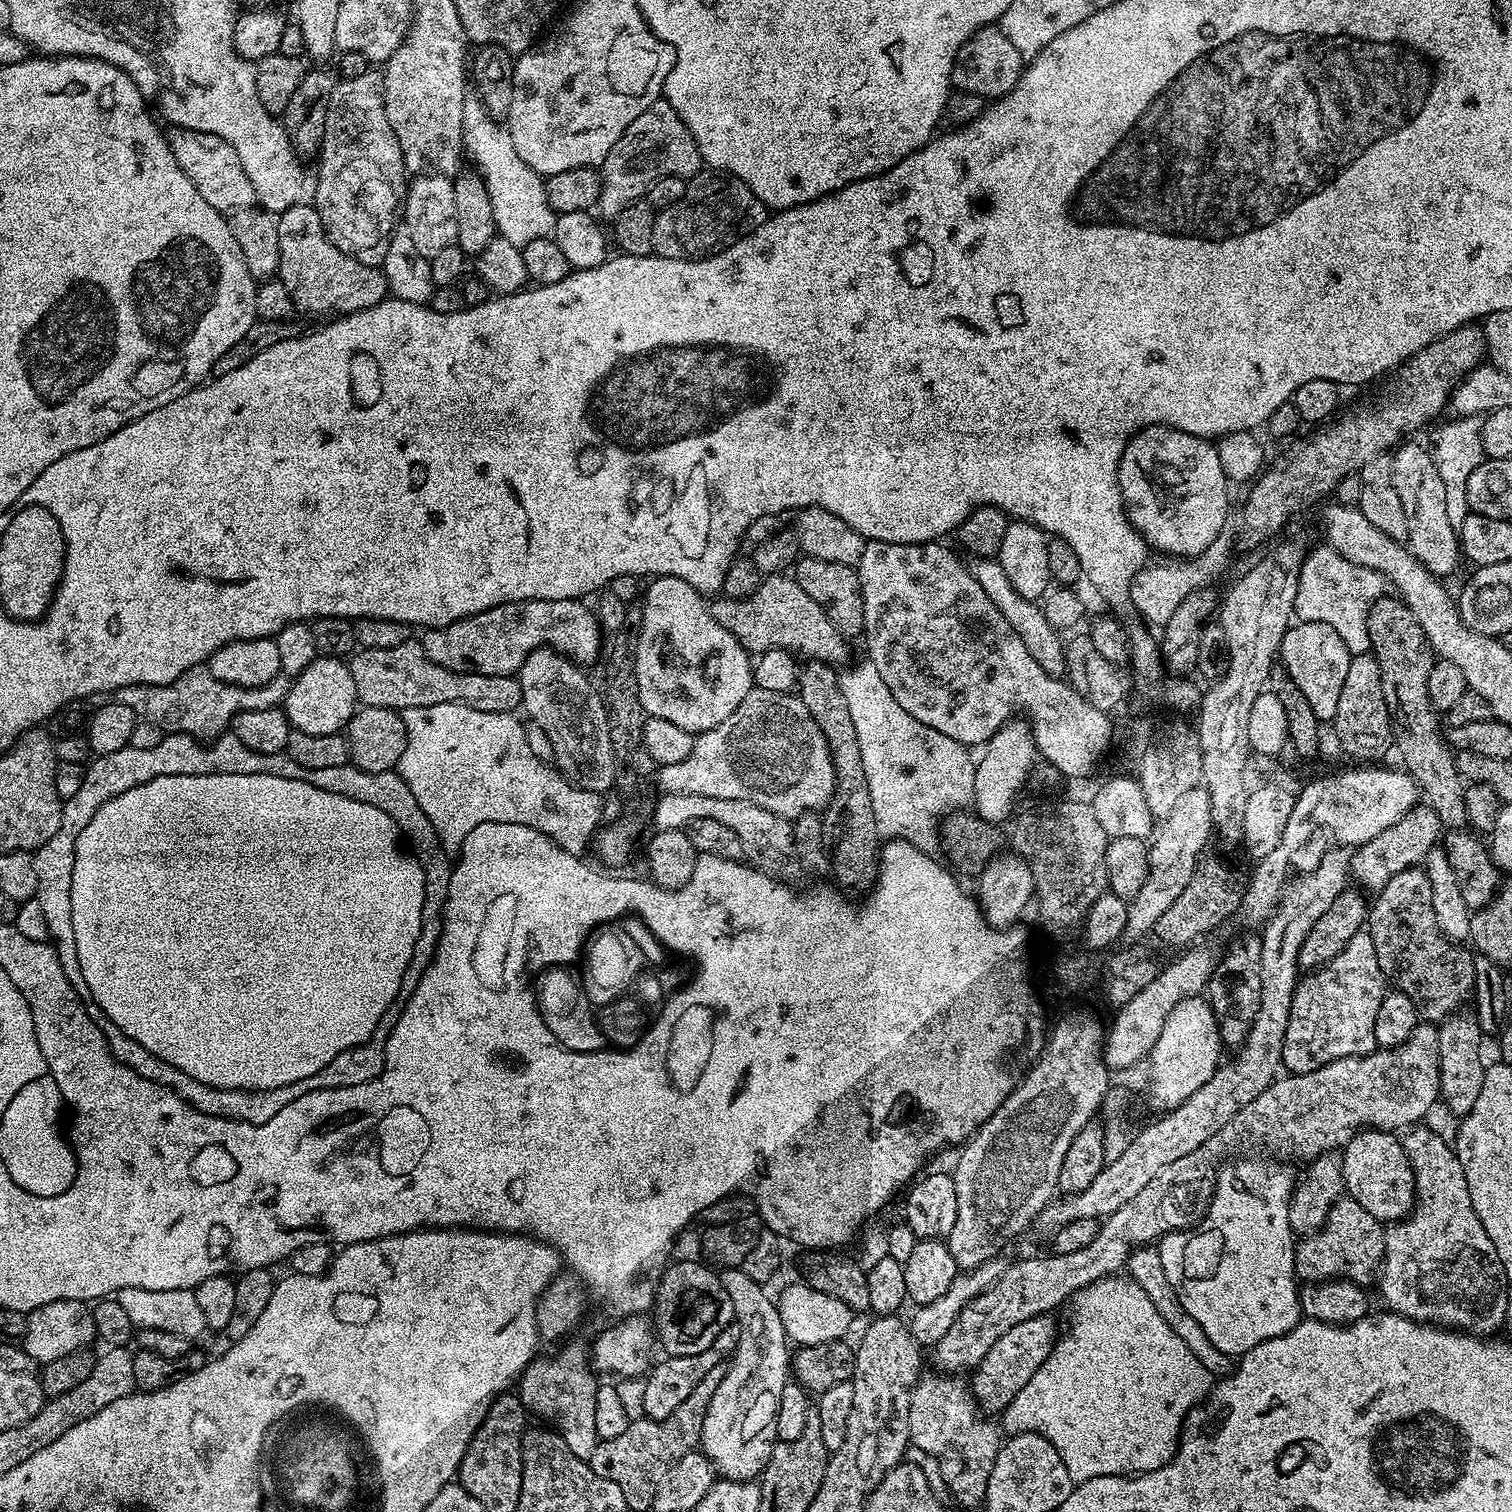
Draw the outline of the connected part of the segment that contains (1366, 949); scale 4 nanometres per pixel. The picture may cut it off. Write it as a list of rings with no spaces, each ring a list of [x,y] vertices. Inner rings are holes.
[[[1361,930],[1323,968],[1309,971],[1293,990],[1290,1018],[1282,1046],[1282,1064],[1289,1073],[1309,1072],[1347,1056],[1367,1056],[1377,1047],[1374,1018],[1386,991],[1374,942]]]

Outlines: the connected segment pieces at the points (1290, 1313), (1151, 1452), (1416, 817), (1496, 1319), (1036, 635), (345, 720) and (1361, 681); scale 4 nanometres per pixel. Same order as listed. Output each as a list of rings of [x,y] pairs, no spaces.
[[[1232,1158],[1219,1169],[1218,1183],[1210,1196],[1212,1220],[1220,1224],[1220,1240],[1204,1240],[1199,1230],[1166,1233],[1162,1252],[1166,1278],[1180,1293],[1186,1314],[1202,1326],[1202,1334],[1230,1358],[1239,1358],[1258,1342],[1286,1334],[1302,1319],[1296,1274],[1296,1249],[1288,1207],[1292,1201],[1294,1172],[1268,1160]]]
[[[1127,1274],[1106,1275],[1100,1280],[1093,1281],[1092,1284],[1085,1284],[1084,1287],[1072,1293],[1071,1304],[1072,1325],[1069,1326],[1068,1333],[1065,1336],[1063,1333],[1057,1339],[1052,1353],[1042,1362],[1042,1366],[1038,1366],[1038,1370],[1034,1370],[1034,1378],[1030,1378],[1030,1382],[1026,1382],[1026,1386],[1022,1386],[1022,1390],[1018,1390],[1014,1402],[1010,1402],[1004,1409],[1002,1413],[1003,1431],[1008,1434],[1036,1432],[1042,1438],[1046,1438],[1052,1443],[1054,1450],[1058,1450],[1073,1482],[1099,1476],[1131,1476],[1158,1470],[1175,1456],[1176,1446],[1180,1439],[1180,1429],[1184,1426],[1184,1418],[1188,1411],[1196,1407],[1212,1389],[1213,1373],[1208,1372],[1206,1366],[1202,1366],[1202,1362],[1198,1362],[1198,1358],[1194,1358],[1194,1350],[1190,1350],[1190,1346],[1186,1346],[1186,1342],[1182,1342],[1182,1338],[1178,1338],[1178,1334],[1174,1334],[1174,1330],[1170,1330],[1170,1326],[1166,1326],[1166,1318],[1162,1318],[1162,1314],[1158,1314],[1154,1302],[1150,1302],[1146,1290],[1142,1290],[1142,1286],[1138,1286],[1138,1282],[1134,1282]]]
[[[1417,803],[1394,826],[1382,830],[1378,838],[1370,838],[1370,842],[1359,845],[1350,856],[1350,876],[1357,880],[1359,887],[1365,893],[1375,894],[1381,892],[1394,878],[1394,874],[1402,874],[1402,870],[1423,865],[1424,859],[1430,854],[1432,848],[1437,847],[1442,836],[1442,825],[1438,814],[1427,803]]]
[[[1413,1126],[1403,1133],[1402,1143],[1404,1153],[1412,1167],[1412,1173],[1416,1179],[1416,1202],[1412,1205],[1411,1212],[1403,1220],[1389,1223],[1384,1230],[1384,1262],[1378,1273],[1378,1285],[1380,1284],[1380,1296],[1385,1300],[1387,1307],[1411,1320],[1419,1320],[1426,1324],[1434,1324],[1441,1328],[1450,1328],[1457,1332],[1467,1332],[1469,1336],[1481,1338],[1491,1337],[1500,1327],[1506,1324],[1506,1302],[1510,1299],[1510,1290],[1506,1286],[1506,1278],[1502,1270],[1502,1262],[1498,1258],[1498,1250],[1494,1250],[1494,1242],[1490,1242],[1490,1234],[1482,1226],[1474,1206],[1470,1202],[1470,1186],[1466,1186],[1466,1174],[1462,1174],[1462,1162],[1458,1162],[1456,1149],[1451,1143],[1448,1144],[1432,1128],[1425,1126]]]
[[[976,558],[971,562],[972,577],[978,582],[978,586],[982,586],[982,590],[986,590],[986,598],[990,598],[990,602],[994,602],[998,610],[1002,610],[1006,622],[1014,626],[1014,634],[1022,638],[1026,650],[1030,650],[1030,658],[1034,658],[1034,662],[1038,662],[1038,666],[1042,666],[1042,670],[1046,670],[1048,676],[1063,677],[1066,672],[1064,666],[1066,644],[1063,639],[1060,641],[1061,633],[1057,628],[1044,617],[1043,607],[1037,601],[1022,598],[1022,594],[1018,594],[1018,590],[1010,586],[1010,578],[1006,578],[1006,570],[1002,570],[999,559]]]
[[[317,655],[314,662],[307,664],[294,677],[282,707],[284,713],[288,716],[289,724],[297,732],[305,732],[306,734],[334,734],[347,729],[348,724],[358,711],[358,701],[356,691],[354,690],[354,674],[351,667],[339,656]]]
[[[1370,654],[1353,656],[1350,670],[1346,670],[1346,682],[1342,682],[1342,694],[1338,694],[1338,710],[1330,722],[1336,727],[1336,740],[1340,748],[1356,762],[1380,762],[1393,747],[1392,720],[1388,716],[1386,698],[1382,698],[1382,674],[1378,662]]]

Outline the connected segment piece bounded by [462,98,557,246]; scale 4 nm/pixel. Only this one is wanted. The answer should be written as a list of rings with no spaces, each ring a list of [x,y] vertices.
[[[475,98],[465,99],[464,151],[470,157],[490,194],[490,206],[494,208],[497,233],[503,239],[523,246],[534,238],[548,236],[555,229],[557,213],[552,211],[544,189],[545,177],[534,171],[514,150],[514,138],[510,138],[507,127],[496,120]]]

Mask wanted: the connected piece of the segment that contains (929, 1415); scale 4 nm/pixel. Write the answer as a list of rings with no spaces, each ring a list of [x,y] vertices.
[[[956,1374],[921,1375],[910,1398],[911,1443],[928,1456],[940,1460],[940,1472],[952,1496],[964,1508],[979,1509],[984,1502],[986,1482],[994,1470],[994,1458],[1002,1443],[1002,1428],[985,1414],[972,1397],[972,1389]]]

